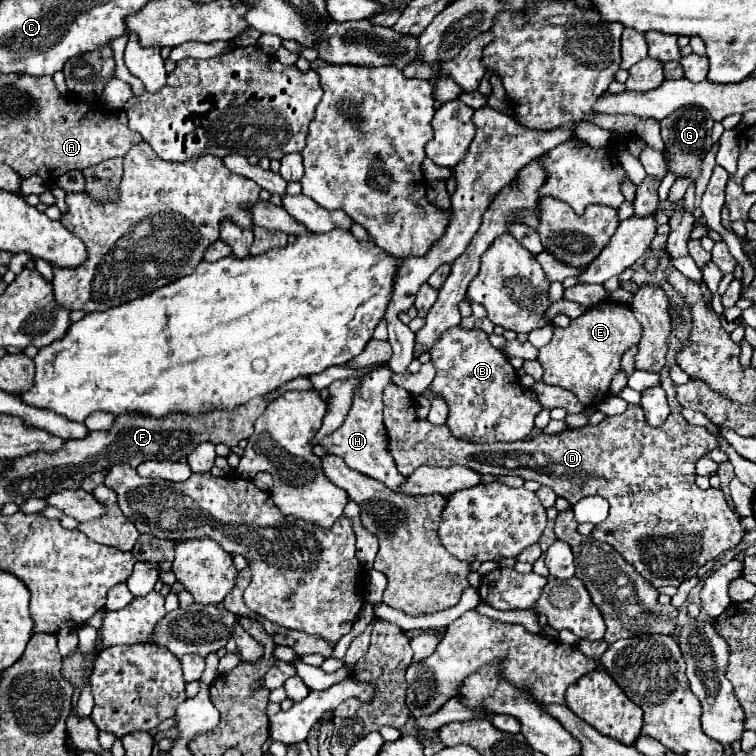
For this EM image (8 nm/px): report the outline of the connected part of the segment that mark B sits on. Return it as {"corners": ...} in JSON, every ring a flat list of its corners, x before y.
{"corners":[[451,327,431,349,431,363,437,369,431,389,447,401,447,427,455,437,473,443,521,441,533,431,533,421,541,405,529,389,521,387,517,371,509,359,489,343,485,331]]}

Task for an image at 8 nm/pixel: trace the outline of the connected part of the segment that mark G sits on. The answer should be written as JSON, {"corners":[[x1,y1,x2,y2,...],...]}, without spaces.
{"corners":[[683,107,661,121,661,137,665,141,669,167,671,167,671,173,675,175,675,179,697,181,697,177,701,175,703,157,713,147,711,129,713,129,711,115,707,115,707,111,703,111,699,107]]}

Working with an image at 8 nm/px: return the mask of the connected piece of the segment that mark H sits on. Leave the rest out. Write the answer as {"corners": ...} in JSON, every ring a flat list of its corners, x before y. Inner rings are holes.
{"corners":[[387,365,373,367,371,373,367,373,363,377,363,383,355,393,347,419,343,421,343,425,337,431,333,431,329,437,325,437,321,441,321,445,327,453,343,457,343,461,351,469,355,469,367,477,373,477,395,491,403,483,405,477,399,475,395,461,391,459,391,451,387,451,387,427,383,427,383,389,385,389,385,385,393,383,391,375,393,375,393,371]]}

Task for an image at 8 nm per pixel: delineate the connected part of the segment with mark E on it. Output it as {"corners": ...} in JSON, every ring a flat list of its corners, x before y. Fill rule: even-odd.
{"corners":[[611,299,587,309,581,317,571,319,569,327,555,327,553,339,539,349,537,361,543,365,543,381,547,385,559,385,577,395,585,407,599,405,609,395,613,375,619,371,619,363,627,347,639,345,643,327,631,313,629,305,615,303]]}

